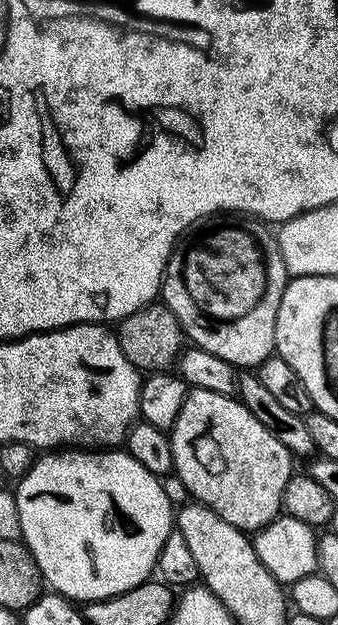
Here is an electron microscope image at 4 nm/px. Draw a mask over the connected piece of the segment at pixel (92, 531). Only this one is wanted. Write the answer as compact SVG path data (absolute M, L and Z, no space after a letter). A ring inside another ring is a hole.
M54 450L49 454L39 455L28 470L28 474L24 474L22 479L17 481L16 506L20 506L22 540L36 558L38 569L42 571L43 581L55 593L71 602L103 600L109 596L124 594L124 590L132 590L143 584L145 580L151 579L152 573L158 566L160 546L164 546L164 538L168 538L168 534L176 524L176 512L162 489L161 479L144 470L144 466L140 466L140 462L136 462L136 458L132 458L125 450Z

